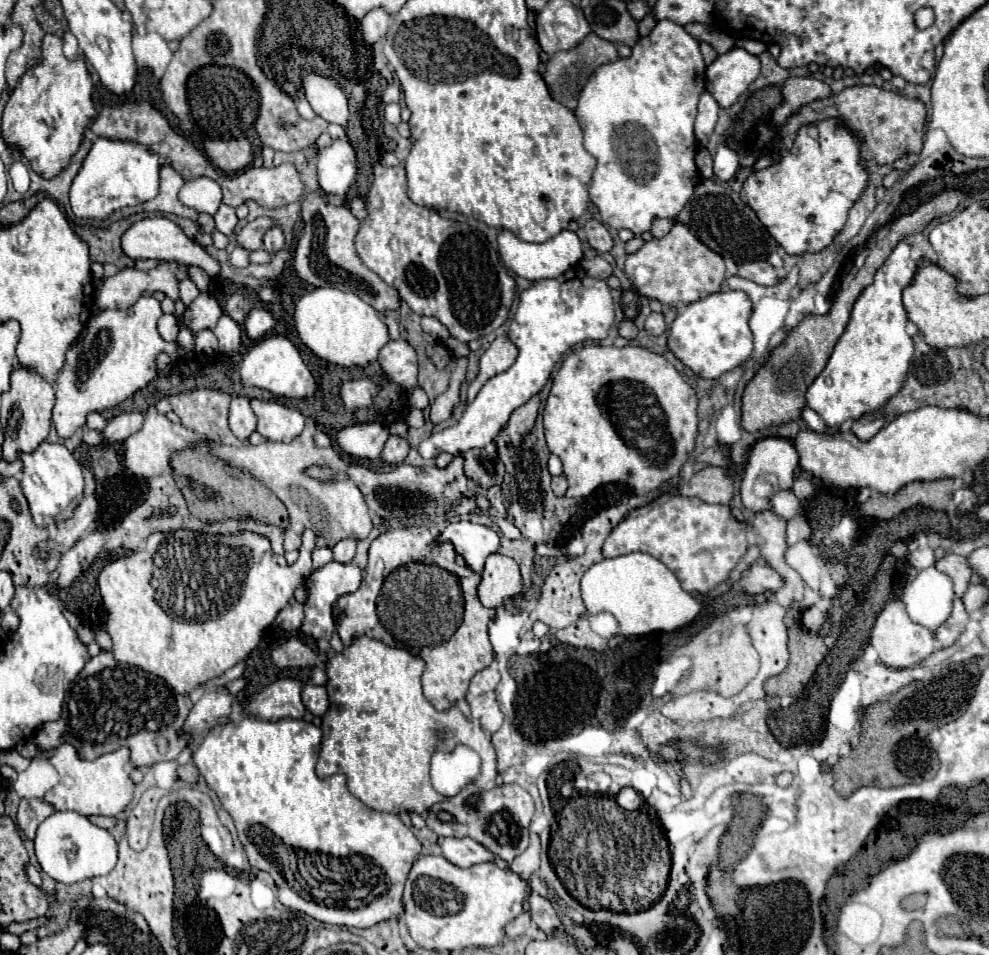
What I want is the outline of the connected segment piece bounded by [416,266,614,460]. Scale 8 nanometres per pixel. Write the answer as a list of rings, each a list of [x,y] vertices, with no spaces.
[[[570,268],[554,280],[540,280],[520,296],[518,310],[512,318],[508,336],[518,346],[520,354],[516,362],[502,374],[490,378],[474,402],[468,406],[456,426],[434,432],[416,448],[422,458],[436,458],[442,452],[462,454],[470,448],[482,448],[490,444],[498,432],[508,424],[512,412],[526,404],[548,382],[554,364],[568,348],[584,340],[602,340],[608,336],[614,324],[614,304],[610,288],[604,280],[586,276],[580,268]]]

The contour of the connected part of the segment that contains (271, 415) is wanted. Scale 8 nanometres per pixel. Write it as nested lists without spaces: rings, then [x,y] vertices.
[[[256,398],[250,400],[250,406],[258,418],[258,432],[266,440],[292,442],[304,428],[304,416],[294,408]]]

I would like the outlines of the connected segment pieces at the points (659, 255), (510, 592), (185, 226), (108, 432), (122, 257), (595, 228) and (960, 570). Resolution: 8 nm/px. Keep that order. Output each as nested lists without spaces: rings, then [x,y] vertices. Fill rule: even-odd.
[[[676,222],[664,238],[652,238],[638,252],[630,254],[626,258],[624,272],[642,296],[680,308],[718,292],[726,266],[720,254],[712,252],[706,244],[700,244],[700,240],[692,236],[690,228],[684,228],[684,224]]]
[[[492,554],[488,556],[482,572],[482,580],[478,586],[478,598],[486,608],[496,608],[504,604],[508,598],[520,594],[522,580],[518,564],[504,556],[504,554]]]
[[[164,214],[164,216],[170,216],[170,220],[172,220],[174,224],[178,224],[188,238],[194,238],[194,236],[198,234],[198,230],[200,230],[194,220],[188,220],[188,218],[182,218],[182,216],[172,216],[172,214]]]
[[[140,412],[120,414],[120,416],[114,416],[106,422],[106,426],[102,428],[102,434],[104,434],[106,442],[110,442],[110,444],[112,442],[122,442],[130,434],[140,430],[140,426],[142,426],[142,414]]]
[[[142,212],[142,214],[132,214],[128,218],[122,218],[118,222],[114,222],[110,228],[106,230],[98,230],[94,226],[88,228],[88,234],[84,236],[84,240],[88,242],[90,246],[90,258],[92,262],[100,262],[100,264],[114,264],[118,268],[128,268],[128,266],[134,266],[134,262],[122,252],[120,248],[120,236],[122,232],[136,220],[140,218],[146,218],[146,216],[154,216],[154,214],[148,214],[148,212]]]
[[[588,220],[586,226],[584,226],[584,232],[586,232],[586,238],[588,238],[588,244],[598,252],[598,254],[604,254],[604,252],[610,252],[612,248],[612,236],[610,232],[598,222],[598,220]]]
[[[946,554],[946,556],[938,558],[938,560],[934,562],[934,566],[936,566],[940,572],[944,572],[946,576],[952,578],[952,582],[954,582],[954,592],[956,592],[958,598],[962,598],[962,594],[964,594],[966,588],[968,588],[970,576],[972,576],[972,570],[970,570],[966,558],[964,558],[964,556],[956,556],[956,554]]]

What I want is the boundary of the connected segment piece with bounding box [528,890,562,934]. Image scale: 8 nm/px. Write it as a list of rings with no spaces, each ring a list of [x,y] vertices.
[[[532,890],[530,896],[528,896],[528,910],[530,910],[530,914],[532,914],[534,924],[536,924],[544,934],[548,934],[552,928],[556,928],[558,924],[562,924],[560,918],[556,916],[552,904],[550,904],[546,898],[538,896],[538,892],[534,892],[534,890]]]

